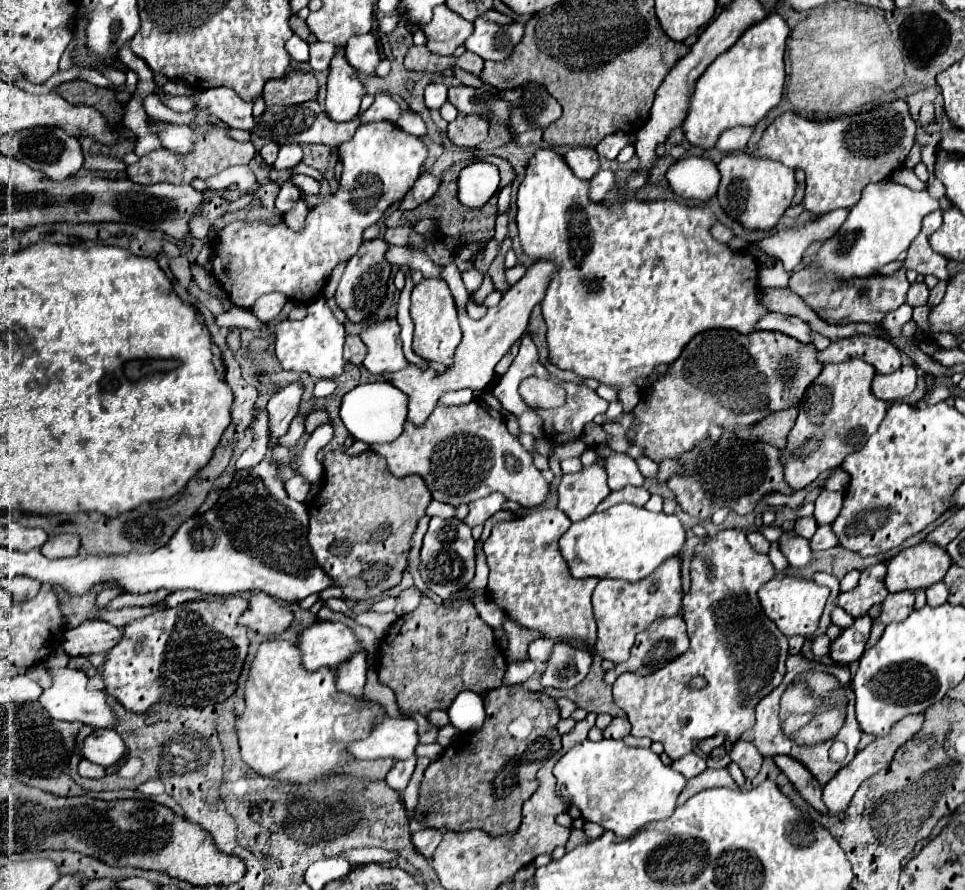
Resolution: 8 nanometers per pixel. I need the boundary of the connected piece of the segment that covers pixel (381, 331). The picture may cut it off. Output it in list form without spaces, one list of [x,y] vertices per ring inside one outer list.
[[[396,319],[372,323],[362,331],[360,337],[368,347],[368,355],[362,365],[370,375],[382,377],[386,373],[402,371],[410,365],[402,351],[400,325]]]

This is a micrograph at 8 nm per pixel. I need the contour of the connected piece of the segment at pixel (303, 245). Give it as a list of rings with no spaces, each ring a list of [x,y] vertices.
[[[388,121],[362,123],[358,127],[356,135],[350,141],[342,143],[338,147],[338,151],[340,151],[340,159],[344,163],[340,185],[338,185],[336,193],[322,197],[308,211],[304,227],[300,231],[290,229],[284,221],[278,221],[272,225],[266,219],[254,219],[254,221],[236,219],[234,223],[230,223],[222,231],[218,231],[218,235],[214,239],[214,253],[210,257],[210,269],[212,269],[210,273],[222,285],[222,289],[230,295],[230,301],[236,307],[250,309],[252,303],[260,295],[272,293],[272,291],[284,293],[288,299],[302,303],[302,305],[314,303],[320,297],[324,285],[328,283],[328,277],[332,275],[334,267],[346,263],[358,251],[364,229],[374,225],[392,203],[398,203],[406,195],[406,191],[412,187],[412,183],[422,173],[422,163],[428,153],[424,143],[418,137],[402,131],[400,127],[396,127]]]

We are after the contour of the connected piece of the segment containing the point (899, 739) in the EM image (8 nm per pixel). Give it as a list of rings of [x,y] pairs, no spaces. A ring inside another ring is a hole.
[[[920,713],[920,715],[908,715],[908,717],[900,719],[900,721],[892,727],[892,731],[890,731],[886,737],[878,737],[878,739],[872,741],[866,749],[858,751],[856,757],[854,757],[848,765],[844,765],[844,767],[834,775],[834,779],[830,779],[830,783],[824,787],[822,799],[824,799],[824,805],[828,807],[828,813],[830,813],[830,815],[844,813],[844,811],[848,809],[848,805],[850,805],[850,801],[852,801],[856,789],[858,789],[868,777],[872,777],[874,773],[878,773],[880,769],[886,769],[886,767],[890,765],[890,761],[892,761],[896,749],[902,747],[908,739],[912,739],[912,737],[922,729],[922,725],[924,725],[924,713]]]

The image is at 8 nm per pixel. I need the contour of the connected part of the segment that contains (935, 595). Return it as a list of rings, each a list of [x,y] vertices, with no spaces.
[[[936,583],[936,585],[926,589],[926,595],[928,595],[928,605],[930,607],[940,607],[948,601],[948,587],[944,583]]]

